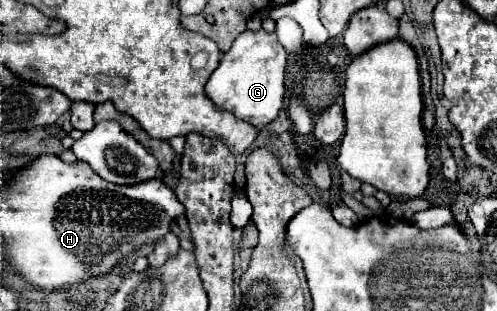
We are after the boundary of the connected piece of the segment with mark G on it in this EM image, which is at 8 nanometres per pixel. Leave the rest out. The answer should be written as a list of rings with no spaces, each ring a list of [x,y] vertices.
[[[246,30],[242,32],[232,48],[222,56],[220,66],[212,72],[210,80],[206,82],[208,98],[232,112],[236,118],[246,120],[256,128],[264,128],[270,124],[284,102],[284,68],[286,68],[286,50],[276,40],[276,34],[266,30]]]

